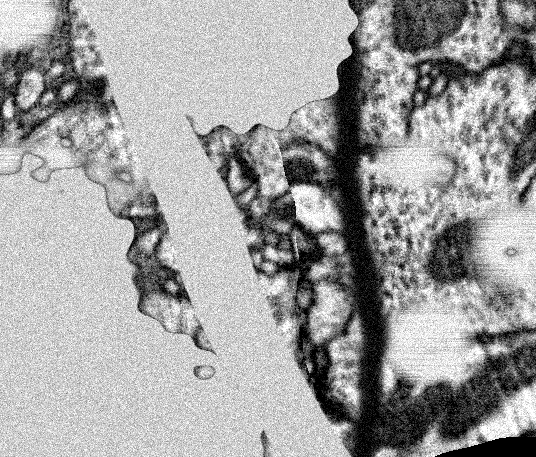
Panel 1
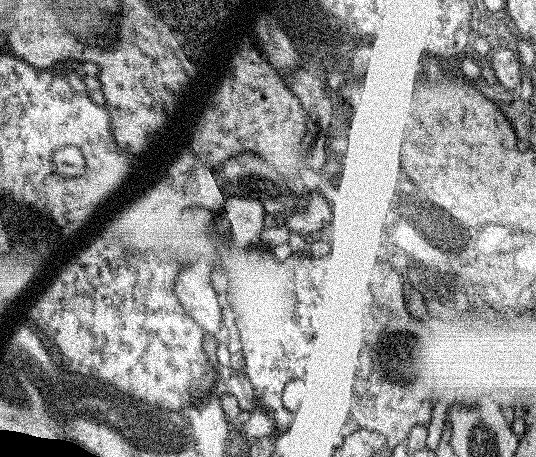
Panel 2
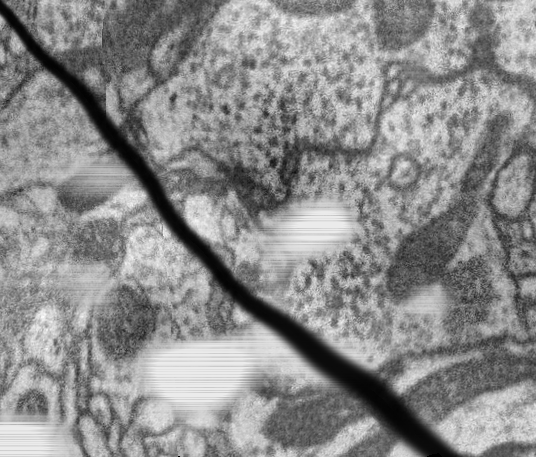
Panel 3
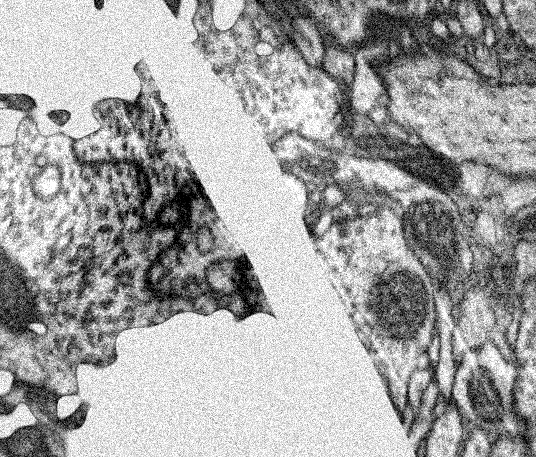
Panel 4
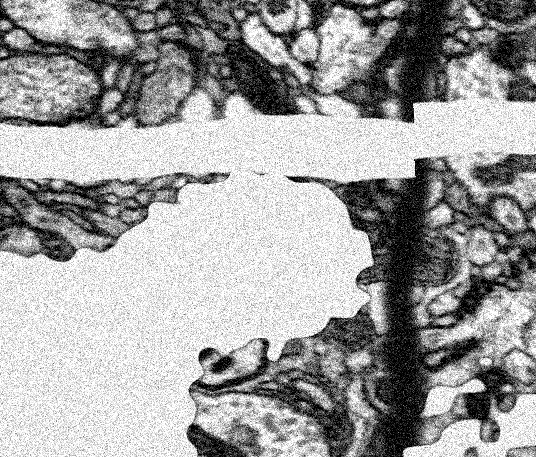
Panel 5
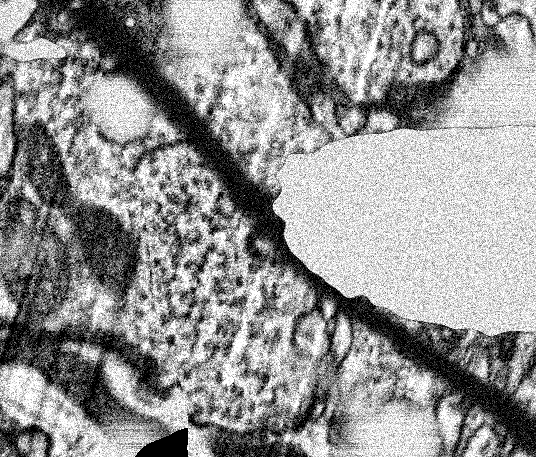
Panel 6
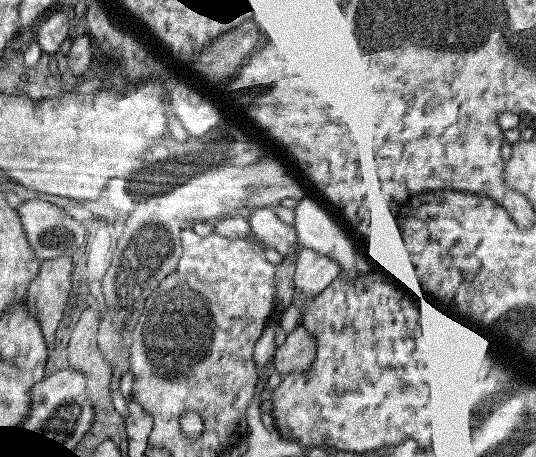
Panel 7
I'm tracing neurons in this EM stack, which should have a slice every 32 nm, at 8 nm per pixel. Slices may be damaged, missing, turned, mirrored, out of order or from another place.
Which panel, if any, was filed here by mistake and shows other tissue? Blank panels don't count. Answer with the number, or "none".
5

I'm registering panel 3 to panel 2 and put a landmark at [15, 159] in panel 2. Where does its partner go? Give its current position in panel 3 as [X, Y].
[453, 177]

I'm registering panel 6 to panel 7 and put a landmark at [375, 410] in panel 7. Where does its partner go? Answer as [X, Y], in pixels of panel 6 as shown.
[225, 390]

